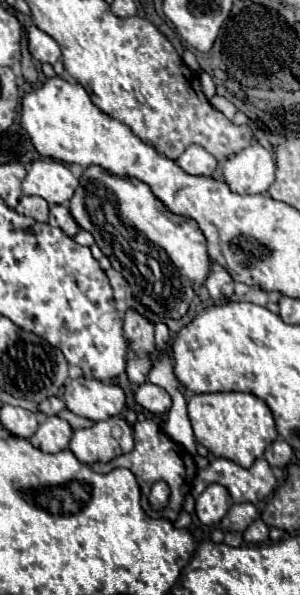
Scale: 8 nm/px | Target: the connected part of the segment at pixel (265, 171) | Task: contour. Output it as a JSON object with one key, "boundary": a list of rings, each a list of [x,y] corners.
{"boundary":[[[255,141],[235,157],[227,159],[223,177],[235,193],[265,193],[275,181],[275,159]]]}

